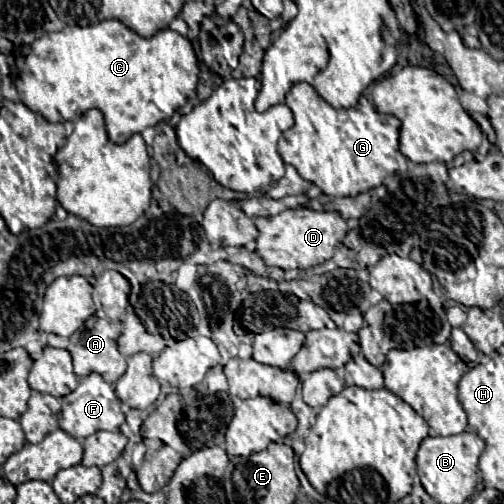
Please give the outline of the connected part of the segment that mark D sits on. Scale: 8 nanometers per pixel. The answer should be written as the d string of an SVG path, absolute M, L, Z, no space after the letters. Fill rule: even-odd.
M300 206L294 210L284 210L270 218L254 218L254 224L260 232L256 238L258 256L264 260L266 252L280 250L280 252L290 254L298 262L298 268L312 268L316 264L330 260L334 256L336 244L348 232L348 226L338 212L316 212L306 206Z

